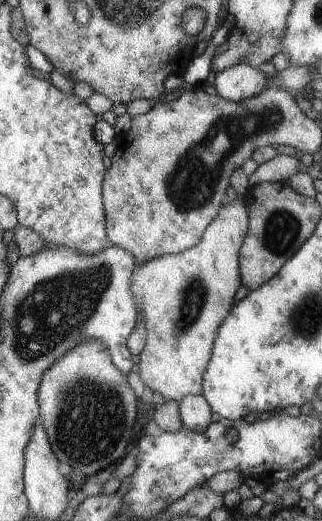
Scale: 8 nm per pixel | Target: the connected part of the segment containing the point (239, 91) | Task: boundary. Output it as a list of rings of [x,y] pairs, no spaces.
[[[236,64],[215,72],[213,86],[218,97],[237,102],[260,93],[267,86],[267,78],[257,68]]]

